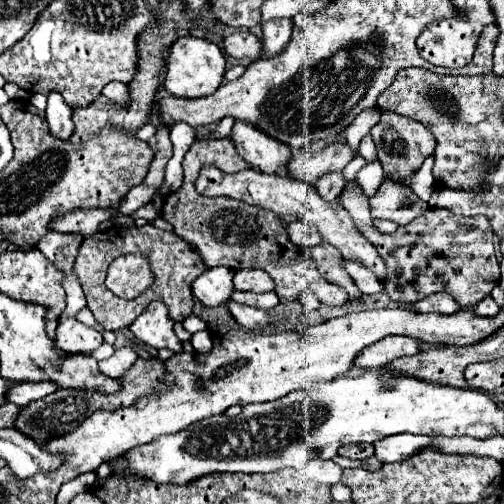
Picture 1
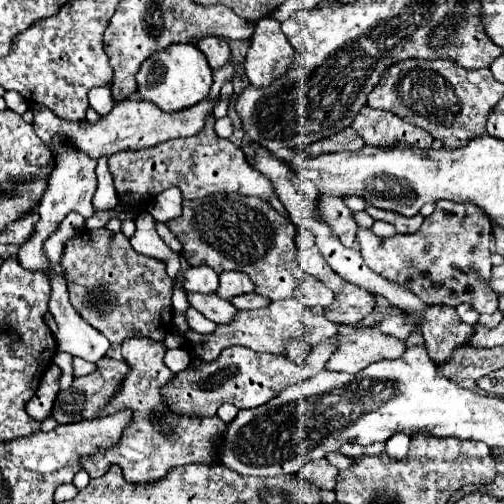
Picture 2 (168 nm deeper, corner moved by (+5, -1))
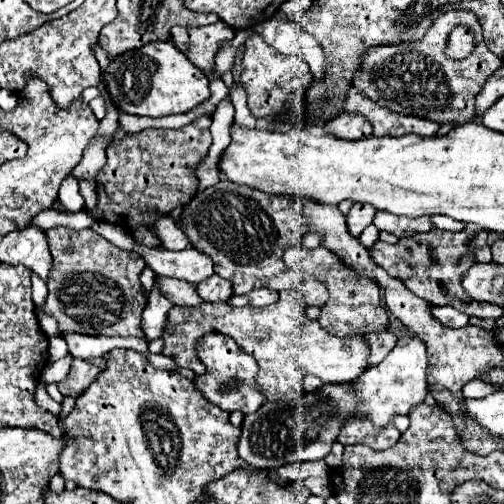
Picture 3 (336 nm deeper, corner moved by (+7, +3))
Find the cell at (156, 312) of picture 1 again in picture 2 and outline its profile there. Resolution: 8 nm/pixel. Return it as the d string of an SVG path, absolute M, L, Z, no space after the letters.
M133 336L133 338L127 338L121 348L123 348L123 358L131 366L131 372L123 380L119 394L115 394L115 398L111 400L111 406L103 408L99 416L107 416L123 408L131 408L135 416L131 426L125 428L123 438L115 448L83 458L83 470L87 470L91 478L99 478L113 464L119 464L123 468L125 480L151 482L151 480L159 480L159 476L167 474L169 468L173 466L205 464L205 462L211 464L213 462L211 456L215 456L215 440L219 440L219 436L223 434L225 422L221 422L219 416L203 418L203 420L179 416L165 406L159 394L159 386L167 384L175 376L163 362L167 346L147 336Z

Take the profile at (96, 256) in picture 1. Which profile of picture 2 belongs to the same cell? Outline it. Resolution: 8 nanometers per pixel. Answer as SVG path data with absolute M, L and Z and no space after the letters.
M107 228L83 230L77 238L67 242L63 268L67 272L67 288L69 288L71 304L91 326L101 330L111 344L121 344L127 336L137 336L137 334L163 340L171 332L173 280L167 276L167 266L157 258L135 252L129 238L123 232L115 234Z

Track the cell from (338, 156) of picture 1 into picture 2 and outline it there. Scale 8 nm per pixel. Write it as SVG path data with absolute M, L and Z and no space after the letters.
M345 128L343 132L329 136L327 140L319 140L319 142L307 146L305 152L309 156L321 156L321 154L333 154L333 152L341 152L341 150L359 150L363 146L365 146L363 138L359 138L353 128Z

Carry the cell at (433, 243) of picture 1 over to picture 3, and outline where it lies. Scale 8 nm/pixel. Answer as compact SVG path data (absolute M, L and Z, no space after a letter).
M467 224L463 232L445 232L433 228L433 232L421 236L401 238L393 246L385 242L377 242L377 248L373 248L373 252L369 254L381 268L387 270L389 276L401 280L415 296L423 298L425 302L433 306L453 306L467 316L497 320L503 316L501 306L469 300L469 296L465 296L465 290L461 288L463 272L467 272L469 266L475 262L473 252L477 248L483 248L485 244L487 244L487 232L483 228L477 228L475 224Z

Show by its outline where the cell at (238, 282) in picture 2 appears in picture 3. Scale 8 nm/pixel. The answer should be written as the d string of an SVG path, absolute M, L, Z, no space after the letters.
M213 274L211 278L199 282L195 286L195 290L203 298L203 302L227 302L233 294L233 286L217 274Z

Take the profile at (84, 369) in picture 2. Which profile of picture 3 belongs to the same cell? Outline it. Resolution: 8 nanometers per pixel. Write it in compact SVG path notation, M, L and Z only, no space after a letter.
M71 356L59 358L59 360L55 360L55 362L47 362L47 368L45 368L43 374L41 374L43 384L51 384L51 382L59 382L59 380L63 380L65 374L69 372L71 362L73 362Z

